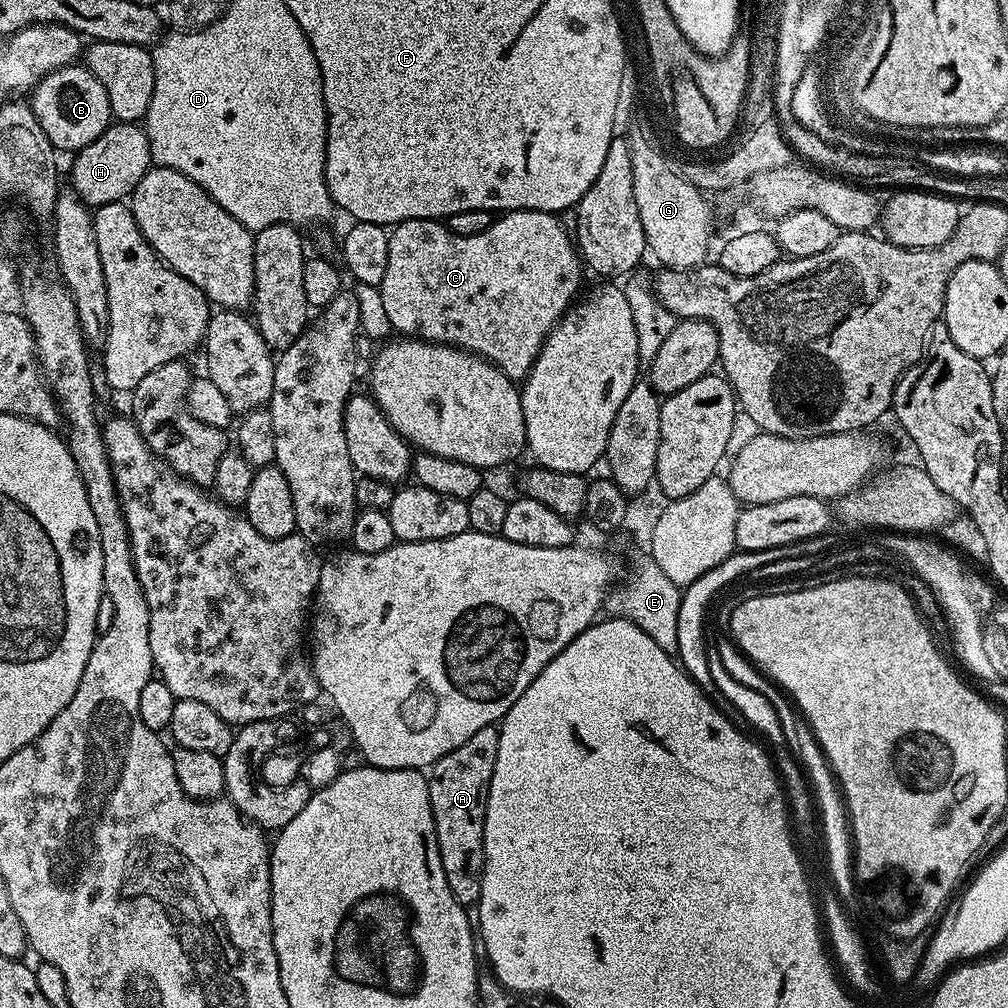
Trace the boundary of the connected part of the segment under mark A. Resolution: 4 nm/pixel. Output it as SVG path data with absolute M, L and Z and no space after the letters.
M495 727L478 730L474 738L462 742L458 750L450 750L450 754L432 765L428 776L428 793L442 870L446 870L446 882L454 898L465 906L475 905L482 894L484 819L494 762L498 758L499 737L499 731Z

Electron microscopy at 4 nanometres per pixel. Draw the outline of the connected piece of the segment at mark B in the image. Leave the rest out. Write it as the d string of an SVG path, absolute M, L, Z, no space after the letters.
M84 66L59 68L46 74L32 89L30 103L42 130L46 130L46 138L50 138L52 147L61 153L79 152L94 142L98 134L105 132L114 120L110 98L106 98L102 82L98 82L98 78Z

